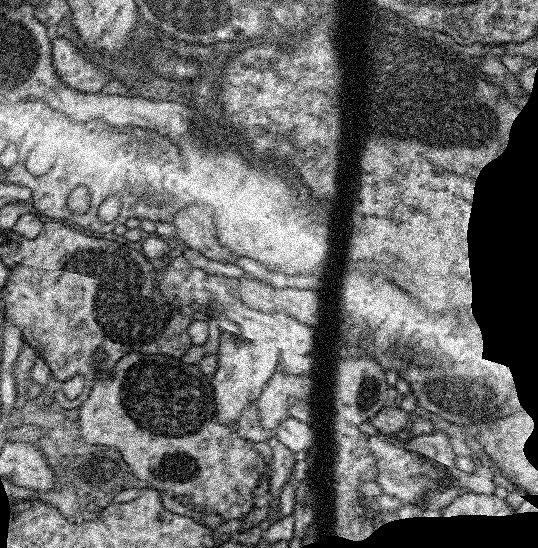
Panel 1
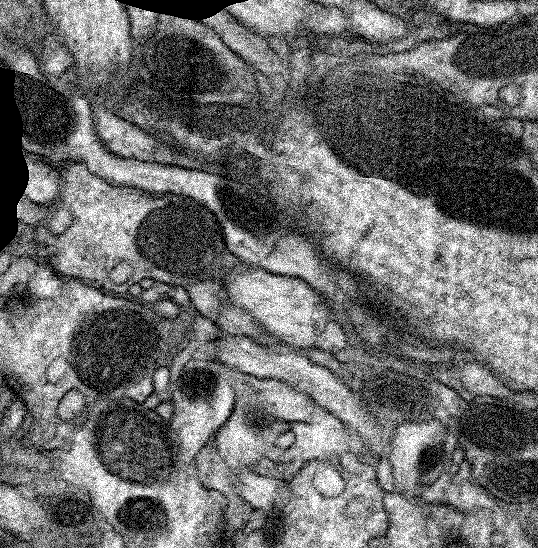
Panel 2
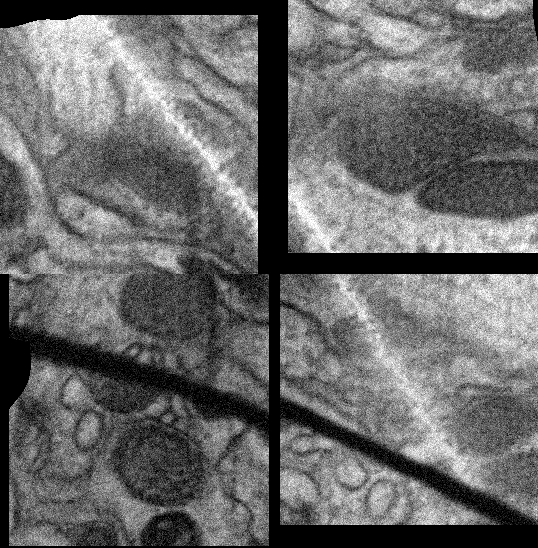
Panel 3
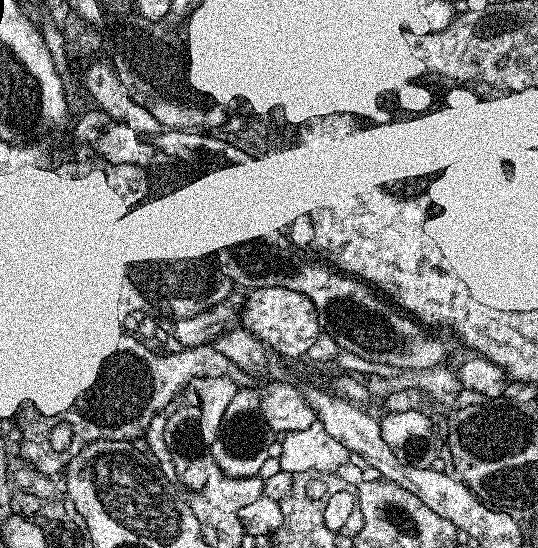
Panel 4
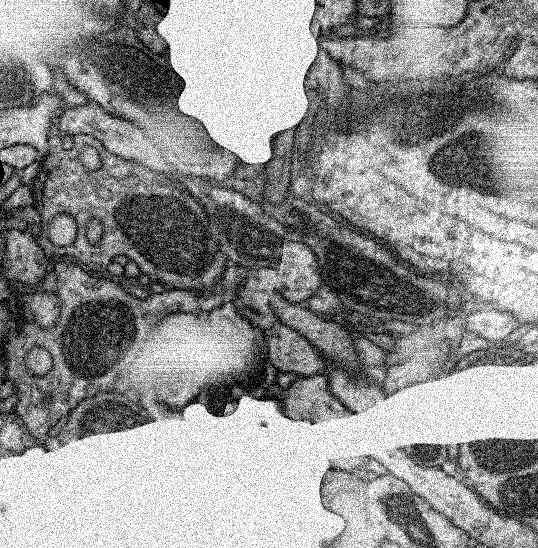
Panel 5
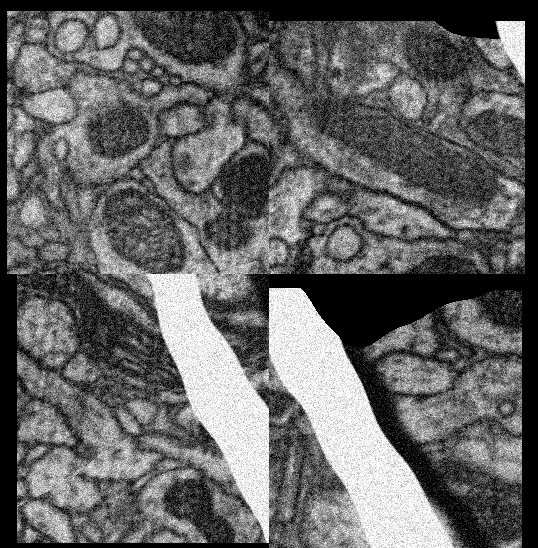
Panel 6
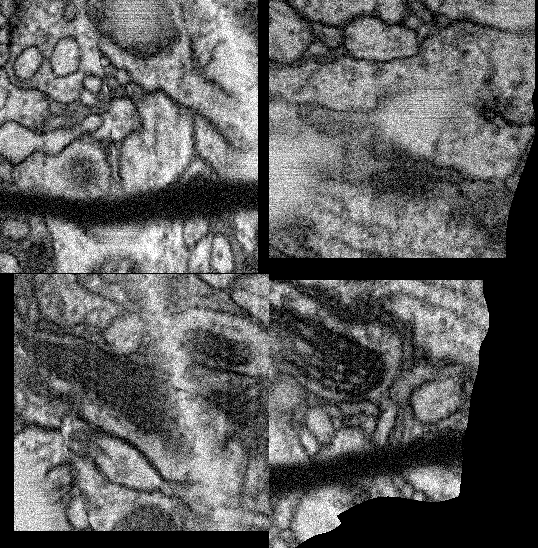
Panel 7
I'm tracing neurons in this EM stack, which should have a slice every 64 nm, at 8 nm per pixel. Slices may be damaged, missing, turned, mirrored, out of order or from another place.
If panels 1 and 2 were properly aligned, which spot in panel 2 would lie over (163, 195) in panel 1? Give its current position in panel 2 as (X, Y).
(177, 261)

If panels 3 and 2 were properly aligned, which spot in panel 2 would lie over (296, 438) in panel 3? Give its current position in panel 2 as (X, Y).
(276, 448)

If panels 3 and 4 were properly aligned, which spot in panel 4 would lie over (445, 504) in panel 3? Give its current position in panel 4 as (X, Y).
(399, 525)

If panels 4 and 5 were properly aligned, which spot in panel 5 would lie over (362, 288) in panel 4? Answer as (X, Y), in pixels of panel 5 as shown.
(361, 242)

